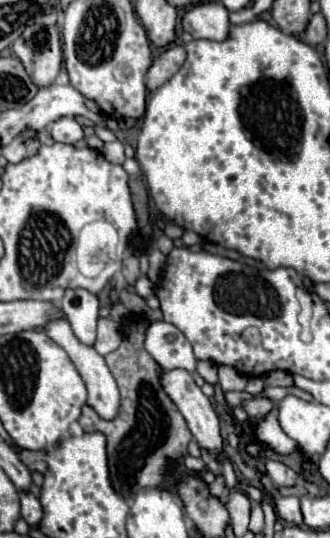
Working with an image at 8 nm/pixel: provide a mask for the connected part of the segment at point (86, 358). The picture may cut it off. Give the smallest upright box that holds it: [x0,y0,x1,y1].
[45,320,119,420]

